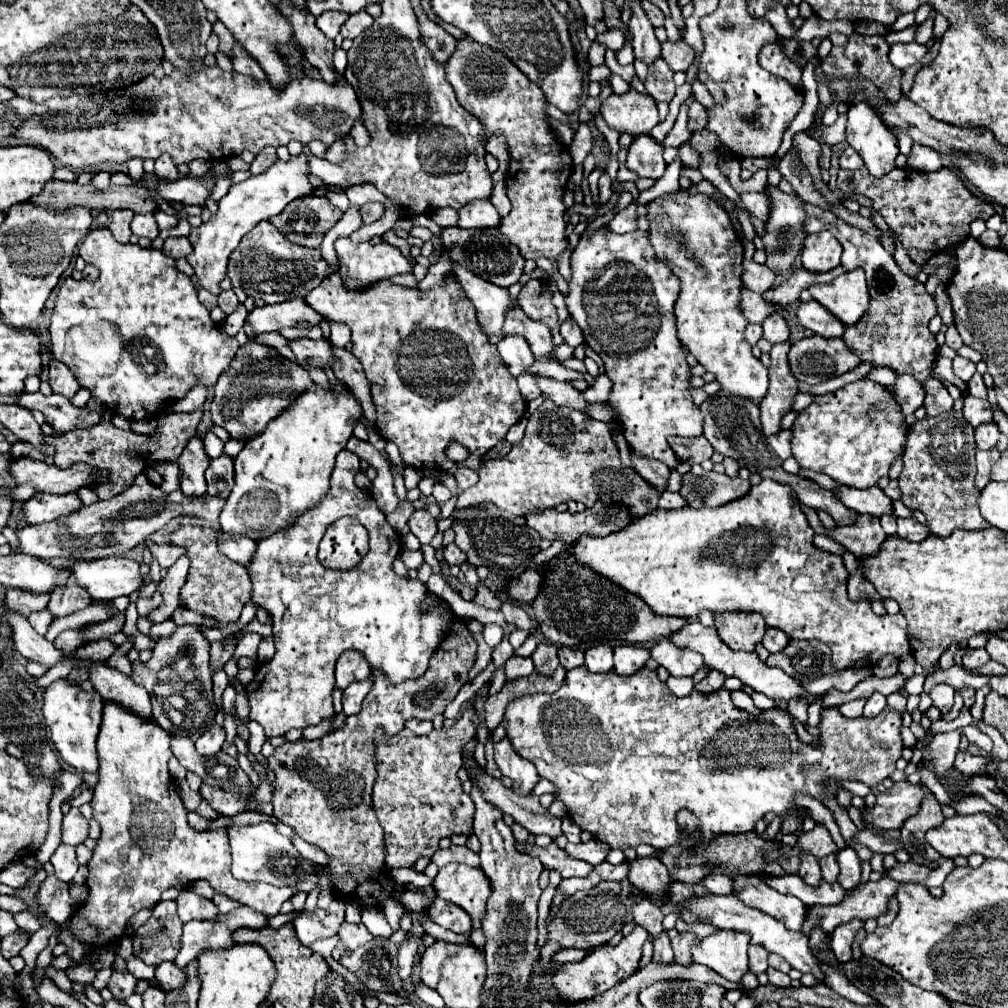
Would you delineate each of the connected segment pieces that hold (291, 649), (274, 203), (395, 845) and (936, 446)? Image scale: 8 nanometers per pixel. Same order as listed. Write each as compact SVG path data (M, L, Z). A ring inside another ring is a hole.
M349 450L337 454L335 470L331 476L329 496L313 512L301 516L289 532L277 532L269 540L257 544L257 556L249 564L249 574L253 580L253 602L265 608L273 616L273 640L275 656L261 664L255 672L255 678L245 686L245 696L249 700L249 720L255 720L263 726L265 736L283 736L291 728L307 728L319 724L323 718L333 714L331 692L335 689L335 662L347 650L359 650L371 670L379 670L391 684L401 684L407 680L417 680L429 668L429 660L435 650L441 646L445 634L449 632L451 610L445 604L433 604L427 610L421 604L429 598L429 590L423 582L397 576L393 572L393 560L401 552L401 536L389 526L385 514L377 508L371 494L355 486L355 474L360 471L360 458ZM341 516L357 518L369 532L371 548L361 564L347 572L327 570L317 560L319 542L327 526Z
M305 156L291 158L289 162L277 160L267 172L259 176L251 176L245 182L233 184L229 192L219 200L217 214L211 216L209 222L203 222L199 228L191 228L189 242L193 244L193 252L187 256L187 262L193 266L195 276L201 284L201 288L209 290L211 294L221 294L221 280L227 276L227 262L229 254L237 248L245 232L253 228L253 224L259 224L261 220L269 220L271 216L277 216L283 212L283 208L293 202L295 198L301 198L313 190L313 186L307 180L309 168Z
M475 708L463 710L461 718L449 730L433 730L427 736L415 736L411 730L403 728L397 736L387 738L383 732L377 732L377 760L379 760L379 776L373 786L373 808L377 812L377 820L385 832L385 862L391 868L411 866L419 856L433 856L439 846L439 840L451 834L471 834L473 830L473 800L463 792L461 782L457 778L461 760L461 744L469 742L475 736L473 724Z
M961 412L925 416L909 428L903 452L903 472L899 476L899 488L903 492L901 502L911 510L923 512L929 522L929 530L939 538L947 538L955 528L989 528L989 522L977 508L979 490L975 488L975 450L973 428L965 424Z

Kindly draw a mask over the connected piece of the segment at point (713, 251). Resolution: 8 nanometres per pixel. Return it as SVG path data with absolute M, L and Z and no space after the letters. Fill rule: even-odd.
M671 194L663 202L653 200L649 208L649 234L655 254L681 278L681 294L675 302L679 340L697 362L719 382L721 390L759 404L767 394L767 368L751 354L743 332L747 320L739 310L743 272L743 244L729 216L707 194Z

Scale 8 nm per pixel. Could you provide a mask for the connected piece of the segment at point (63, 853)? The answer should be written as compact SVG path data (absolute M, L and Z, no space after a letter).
M61 844L55 854L51 856L51 864L55 868L55 876L63 882L71 882L73 876L77 874L77 856L75 856L75 848L73 846L67 846L67 844Z

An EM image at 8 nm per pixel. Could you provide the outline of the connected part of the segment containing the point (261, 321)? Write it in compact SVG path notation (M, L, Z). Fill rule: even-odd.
M287 300L281 304L265 304L265 306L255 306L247 314L247 326L251 326L255 332L275 332L279 328L291 328L297 322L311 322L319 324L323 320L321 314L313 312L305 304L305 300Z

